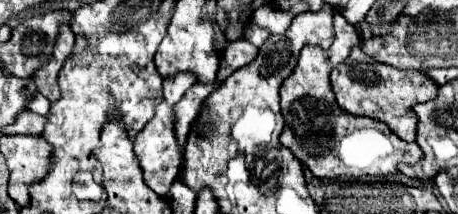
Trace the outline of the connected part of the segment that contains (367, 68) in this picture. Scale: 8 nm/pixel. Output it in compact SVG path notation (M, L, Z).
M353 46L347 62L341 62L331 72L331 86L337 98L337 104L355 116L367 116L379 122L385 122L393 134L405 142L415 142L415 112L411 106L415 102L427 102L435 98L437 86L417 70L397 70L387 64L375 62L367 56L361 46Z

